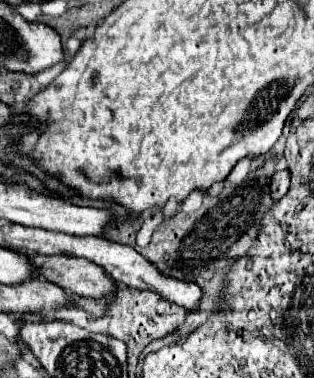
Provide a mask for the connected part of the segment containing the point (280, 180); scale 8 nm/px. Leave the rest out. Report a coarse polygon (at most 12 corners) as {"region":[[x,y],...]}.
{"region":[[289,169],[271,179],[271,197],[279,201],[291,183]]}

